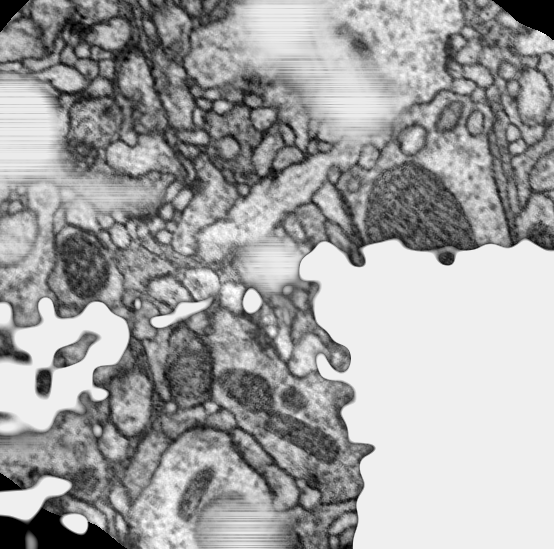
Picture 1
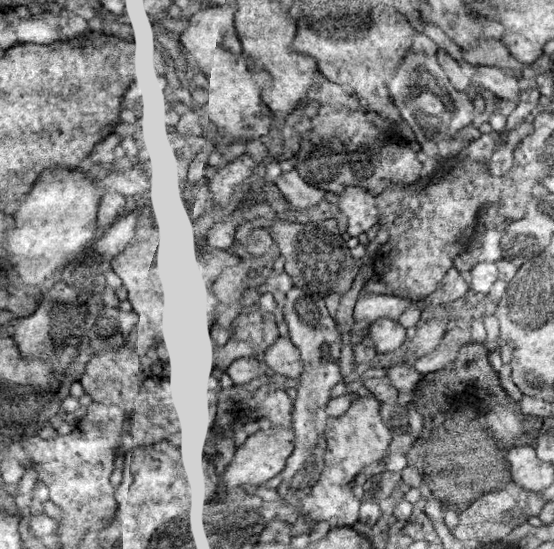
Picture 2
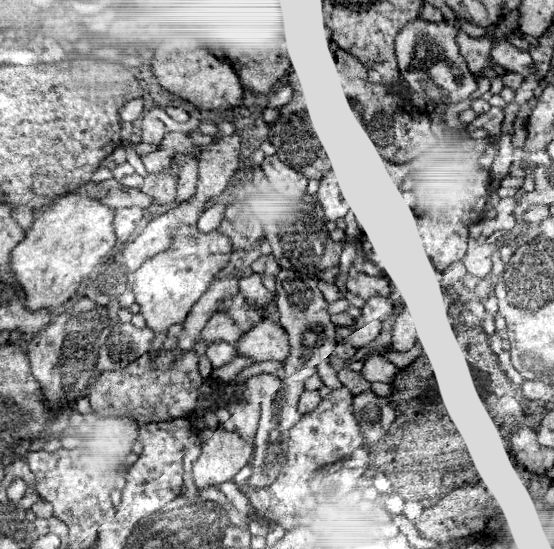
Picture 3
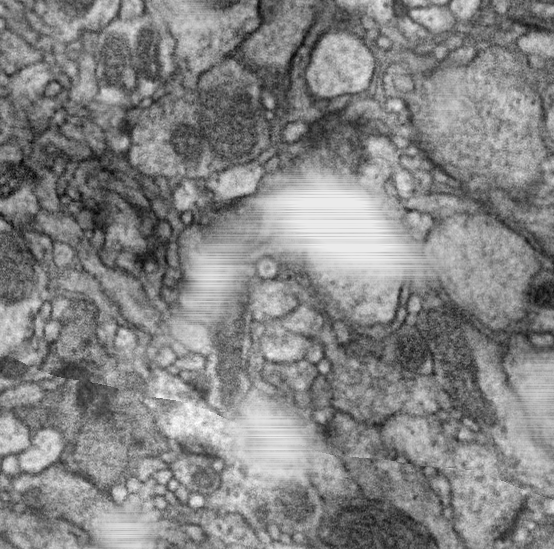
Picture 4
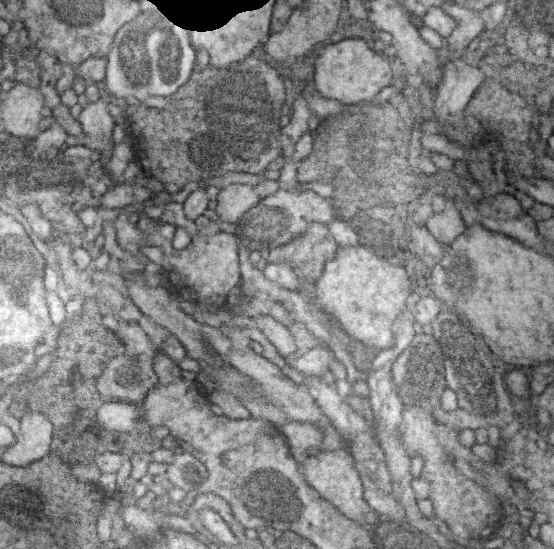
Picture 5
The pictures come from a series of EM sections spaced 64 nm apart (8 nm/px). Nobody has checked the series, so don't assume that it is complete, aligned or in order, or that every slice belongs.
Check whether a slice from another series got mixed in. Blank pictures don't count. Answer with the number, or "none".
1

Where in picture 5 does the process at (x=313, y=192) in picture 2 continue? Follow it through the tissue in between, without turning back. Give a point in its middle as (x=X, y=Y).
(x=234, y=201)

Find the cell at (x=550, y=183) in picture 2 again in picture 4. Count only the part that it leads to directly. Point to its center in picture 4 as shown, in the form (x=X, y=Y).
(x=10, y=154)

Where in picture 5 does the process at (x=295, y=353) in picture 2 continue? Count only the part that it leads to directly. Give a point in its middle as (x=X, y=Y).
(x=314, y=365)

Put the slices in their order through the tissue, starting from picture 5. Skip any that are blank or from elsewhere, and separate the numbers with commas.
5, 4, 3, 2

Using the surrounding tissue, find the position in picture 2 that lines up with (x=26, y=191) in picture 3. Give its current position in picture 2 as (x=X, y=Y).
(x=13, y=177)

